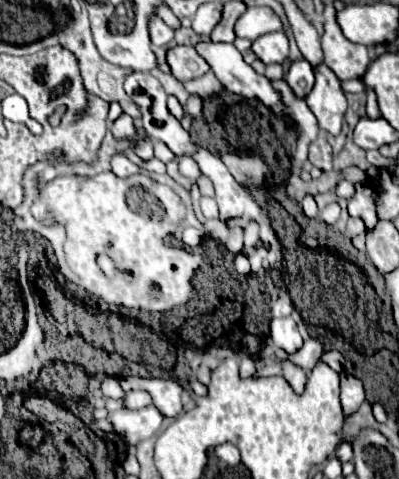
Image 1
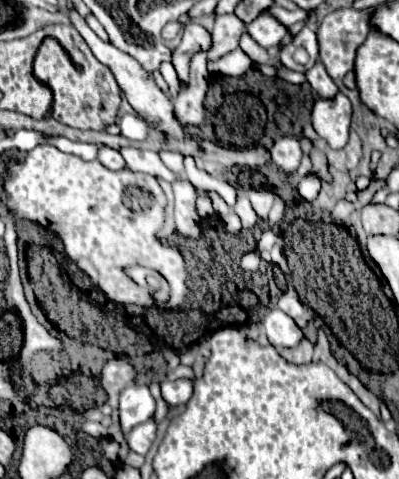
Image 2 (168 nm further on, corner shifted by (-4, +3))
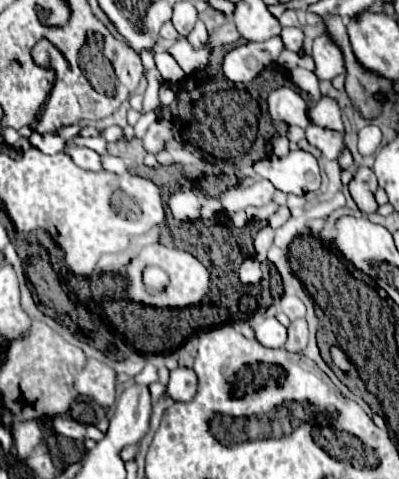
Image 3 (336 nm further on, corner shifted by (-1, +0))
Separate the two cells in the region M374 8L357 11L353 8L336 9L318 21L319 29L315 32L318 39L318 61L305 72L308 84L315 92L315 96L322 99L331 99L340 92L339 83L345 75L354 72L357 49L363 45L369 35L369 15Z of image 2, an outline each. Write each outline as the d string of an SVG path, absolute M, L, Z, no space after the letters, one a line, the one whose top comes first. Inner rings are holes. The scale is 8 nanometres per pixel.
M353 8L336 9L318 21L315 32L318 39L318 60L325 64L326 72L336 83L341 83L345 75L354 72L357 49L363 45L369 35L369 15L374 8L357 11Z
M318 60L313 67L305 72L308 84L315 92L315 96L321 96L322 99L331 99L340 92L339 83L333 80L326 72L325 64Z

